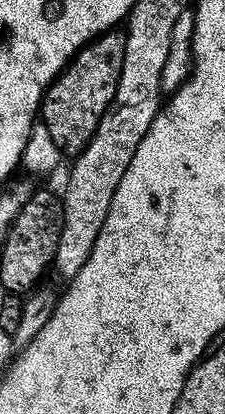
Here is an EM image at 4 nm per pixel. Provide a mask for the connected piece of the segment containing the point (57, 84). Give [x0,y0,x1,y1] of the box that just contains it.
[39,29,127,157]

